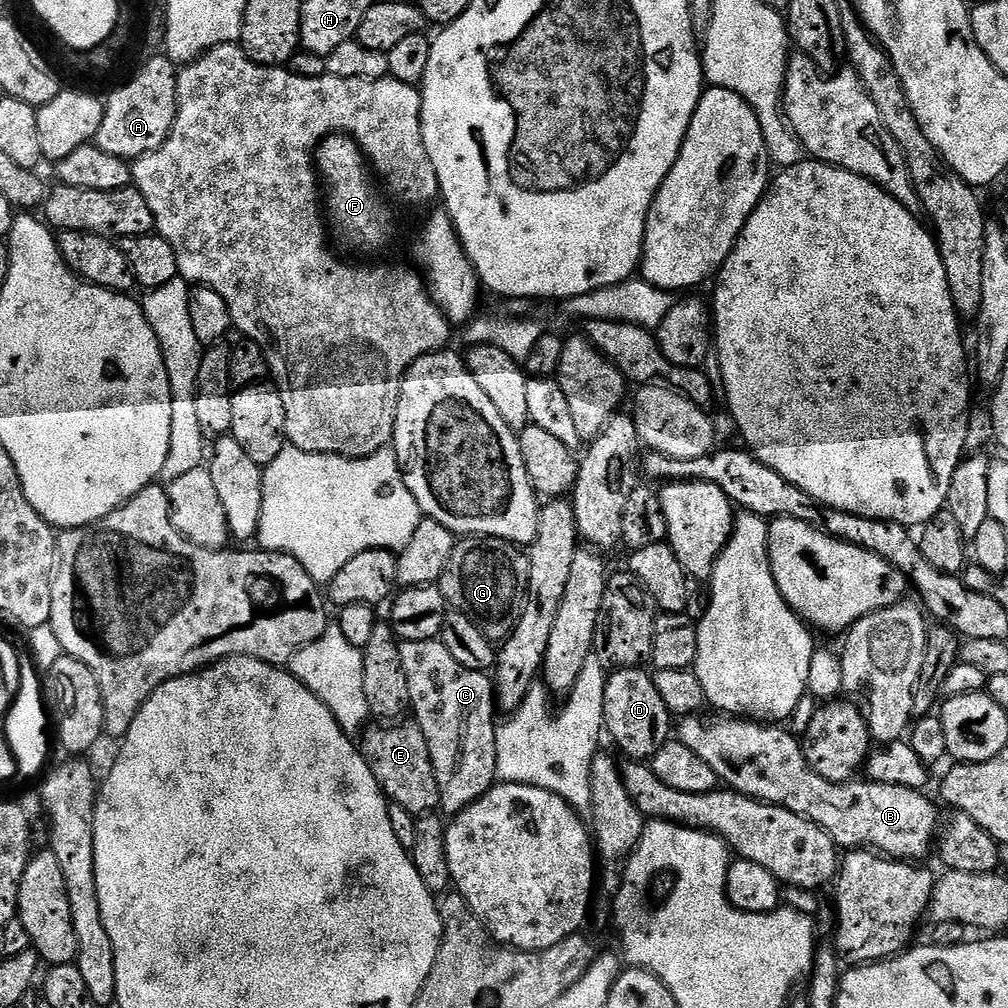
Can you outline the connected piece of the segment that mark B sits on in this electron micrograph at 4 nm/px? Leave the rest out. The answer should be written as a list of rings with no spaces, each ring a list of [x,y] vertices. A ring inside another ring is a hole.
[[[704,714],[685,715],[678,724],[678,738],[686,746],[690,746],[690,750],[694,750],[698,758],[703,758],[709,764],[710,770],[714,770],[717,781],[724,783],[725,780],[728,783],[725,785],[731,791],[761,800],[763,804],[785,808],[814,822],[819,828],[826,830],[826,834],[830,834],[830,838],[840,850],[875,849],[893,860],[909,862],[923,861],[923,856],[931,848],[933,851],[938,840],[938,829],[942,824],[942,816],[940,820],[935,806],[924,797],[923,791],[906,786],[871,782],[835,784],[822,778],[822,774],[818,774],[809,766],[803,743],[787,727],[769,726],[743,718],[716,719],[720,720],[712,720],[708,724]]]

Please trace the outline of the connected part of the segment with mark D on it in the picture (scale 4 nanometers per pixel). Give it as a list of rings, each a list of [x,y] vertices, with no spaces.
[[[643,667],[638,668],[618,668],[608,672],[608,681],[606,682],[606,694],[604,695],[604,722],[606,732],[612,735],[612,740],[618,747],[624,751],[623,755],[629,760],[644,762],[666,743],[674,732],[674,716],[668,711],[666,702],[662,700],[661,694],[653,680],[653,673],[645,670]]]

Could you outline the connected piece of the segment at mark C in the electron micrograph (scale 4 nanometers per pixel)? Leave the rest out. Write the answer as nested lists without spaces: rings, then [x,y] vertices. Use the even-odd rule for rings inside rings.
[[[438,638],[422,642],[405,640],[400,645],[400,653],[406,682],[410,682],[410,712],[411,715],[416,715],[413,716],[414,723],[422,730],[426,746],[430,746],[430,762],[438,778],[439,811],[445,817],[451,818],[459,814],[468,804],[485,796],[498,780],[496,774],[498,706],[494,701],[494,680],[487,672],[466,670],[466,666],[456,661],[450,655],[450,650],[446,650],[446,646]]]

